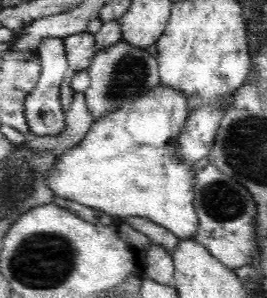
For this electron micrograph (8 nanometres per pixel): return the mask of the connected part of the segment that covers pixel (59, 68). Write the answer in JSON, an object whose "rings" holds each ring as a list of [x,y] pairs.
{"rings":[[[60,37],[44,38],[36,50],[42,64],[42,73],[36,87],[28,93],[25,101],[25,118],[28,127],[36,135],[58,135],[66,129],[66,118],[59,96],[61,83],[68,77],[70,70],[66,60],[64,39]]]}

